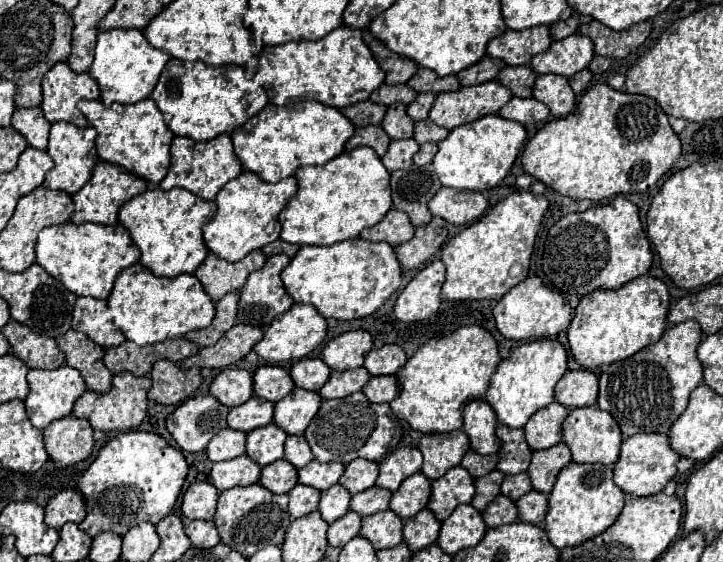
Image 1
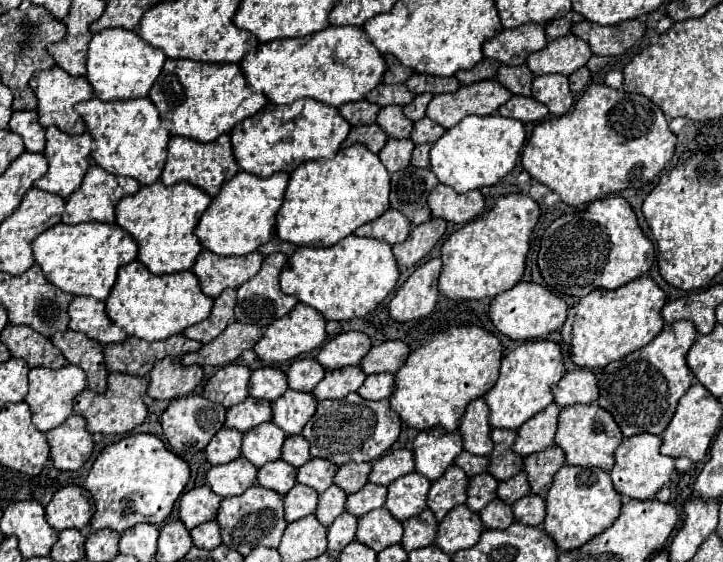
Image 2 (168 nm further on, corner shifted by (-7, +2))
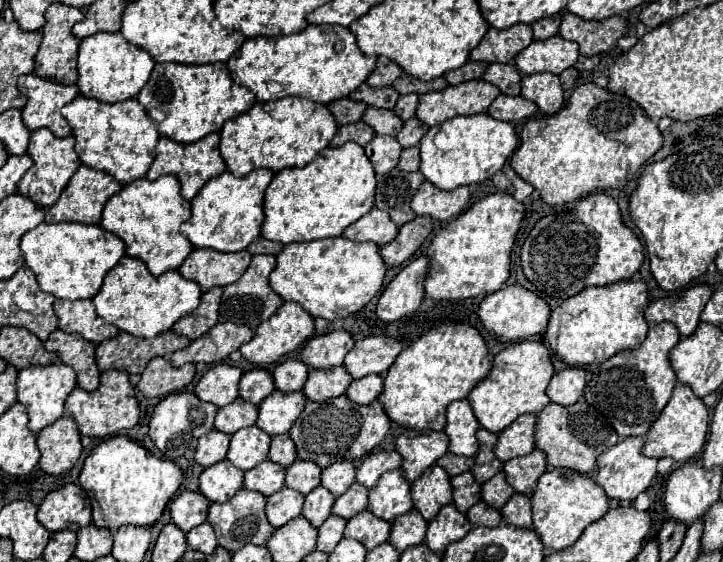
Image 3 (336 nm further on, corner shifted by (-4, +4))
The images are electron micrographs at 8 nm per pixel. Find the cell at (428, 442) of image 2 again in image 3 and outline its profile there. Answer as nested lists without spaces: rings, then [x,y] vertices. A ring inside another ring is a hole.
[[[406,430],[396,438],[396,450],[402,456],[402,474],[414,482],[426,468],[448,452],[448,436],[444,432],[414,432]]]

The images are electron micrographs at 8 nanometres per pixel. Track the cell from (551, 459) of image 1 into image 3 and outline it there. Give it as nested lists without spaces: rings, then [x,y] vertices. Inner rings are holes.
[[[532,450],[526,456],[504,462],[506,482],[524,496],[530,496],[534,492],[536,482],[544,472],[546,472],[546,458],[544,454],[540,454],[540,450]]]

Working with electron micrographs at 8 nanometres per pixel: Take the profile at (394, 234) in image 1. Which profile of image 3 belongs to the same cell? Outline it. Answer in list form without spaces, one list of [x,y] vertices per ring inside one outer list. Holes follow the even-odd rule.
[[[372,208],[368,214],[358,218],[352,226],[348,226],[348,230],[344,230],[344,238],[354,242],[374,242],[378,246],[384,246],[392,242],[396,230],[398,226],[388,218],[388,214],[384,214],[378,208]]]

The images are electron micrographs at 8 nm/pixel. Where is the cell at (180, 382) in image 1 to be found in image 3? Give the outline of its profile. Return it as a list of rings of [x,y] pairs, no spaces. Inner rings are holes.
[[[152,358],[144,368],[144,372],[140,374],[138,390],[146,398],[164,398],[190,384],[192,378],[194,378],[194,364],[174,368],[164,358]]]

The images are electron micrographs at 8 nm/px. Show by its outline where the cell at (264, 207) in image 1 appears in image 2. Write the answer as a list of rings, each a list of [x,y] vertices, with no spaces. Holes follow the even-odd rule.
[[[249,172],[235,174],[227,184],[223,184],[219,196],[211,202],[195,228],[203,248],[219,256],[243,256],[269,242],[275,236],[275,216],[283,204],[287,182],[287,172],[279,172],[271,178],[259,178]]]

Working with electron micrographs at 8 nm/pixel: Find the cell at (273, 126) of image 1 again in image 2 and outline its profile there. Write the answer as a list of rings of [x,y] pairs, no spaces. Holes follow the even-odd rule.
[[[303,98],[283,106],[269,102],[255,116],[239,122],[231,130],[231,142],[235,160],[243,172],[269,178],[275,172],[293,172],[299,164],[309,160],[333,158],[349,130],[351,124],[339,116],[337,108],[313,98]]]

